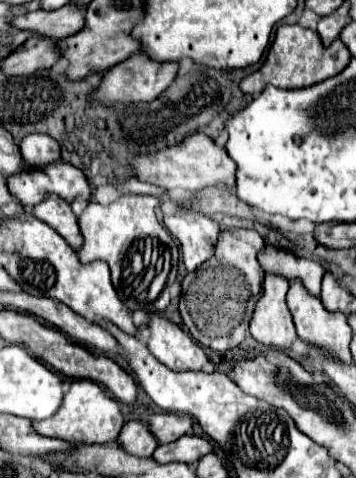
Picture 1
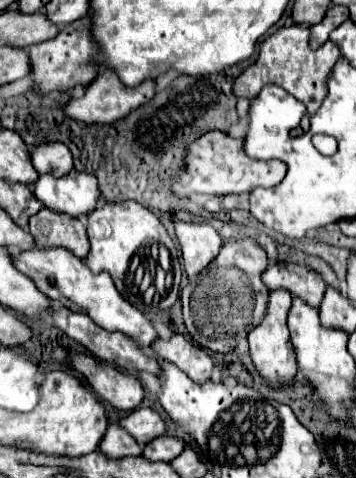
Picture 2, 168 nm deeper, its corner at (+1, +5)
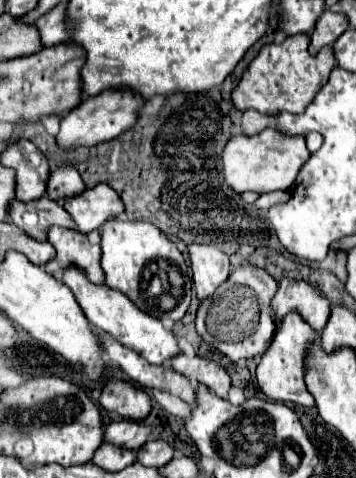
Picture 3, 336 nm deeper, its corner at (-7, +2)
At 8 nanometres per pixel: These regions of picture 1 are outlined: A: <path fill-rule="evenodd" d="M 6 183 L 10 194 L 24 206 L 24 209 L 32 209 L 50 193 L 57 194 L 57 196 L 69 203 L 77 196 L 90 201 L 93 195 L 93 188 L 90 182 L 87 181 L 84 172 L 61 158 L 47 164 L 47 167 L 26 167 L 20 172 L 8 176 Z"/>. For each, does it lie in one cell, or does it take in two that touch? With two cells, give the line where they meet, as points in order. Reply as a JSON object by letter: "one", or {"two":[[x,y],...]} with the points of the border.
{"A":"one"}

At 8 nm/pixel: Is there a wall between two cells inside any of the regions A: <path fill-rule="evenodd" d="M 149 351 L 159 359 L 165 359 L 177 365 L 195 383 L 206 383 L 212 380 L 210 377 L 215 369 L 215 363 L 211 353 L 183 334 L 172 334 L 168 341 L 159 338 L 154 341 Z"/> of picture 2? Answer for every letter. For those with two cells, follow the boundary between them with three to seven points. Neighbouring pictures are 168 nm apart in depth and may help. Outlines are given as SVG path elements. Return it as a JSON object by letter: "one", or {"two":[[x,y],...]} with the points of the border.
{"A":"one"}

